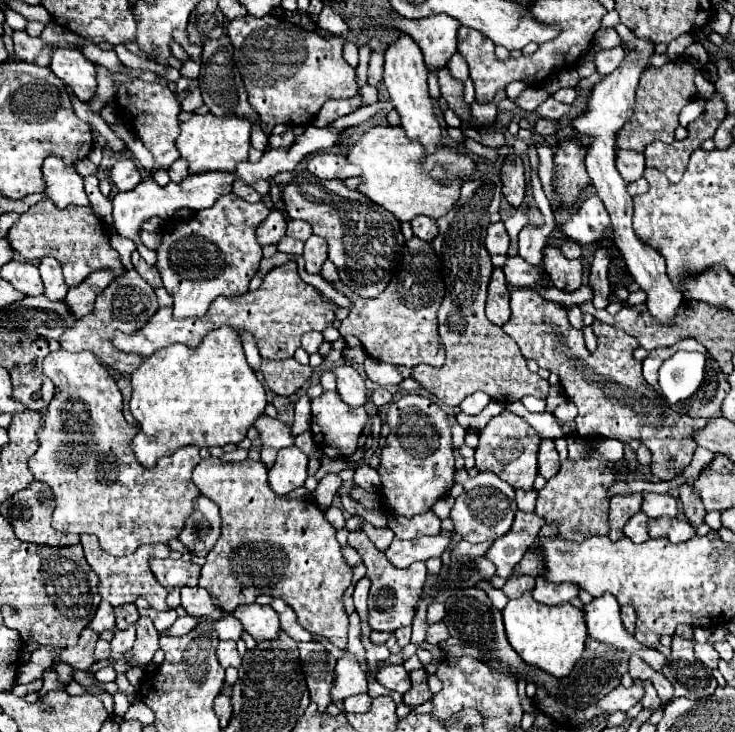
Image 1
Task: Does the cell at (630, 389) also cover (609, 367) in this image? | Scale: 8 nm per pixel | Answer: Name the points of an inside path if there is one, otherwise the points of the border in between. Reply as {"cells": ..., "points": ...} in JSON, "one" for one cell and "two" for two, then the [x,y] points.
{"cells":"one","points":[[621,377]]}

